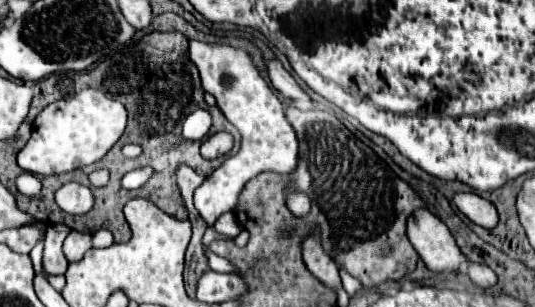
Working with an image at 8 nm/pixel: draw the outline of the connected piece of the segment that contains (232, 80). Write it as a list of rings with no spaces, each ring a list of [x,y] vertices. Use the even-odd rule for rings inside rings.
[[[190,41],[190,59],[198,67],[204,91],[216,97],[216,103],[224,117],[240,131],[240,151],[226,157],[224,163],[204,179],[204,183],[194,191],[193,201],[200,217],[212,227],[216,219],[232,211],[244,183],[262,171],[274,171],[278,175],[292,175],[298,165],[298,137],[292,125],[286,121],[284,107],[280,99],[272,93],[266,79],[254,65],[252,55],[242,47],[232,47],[226,43],[204,43]]]

